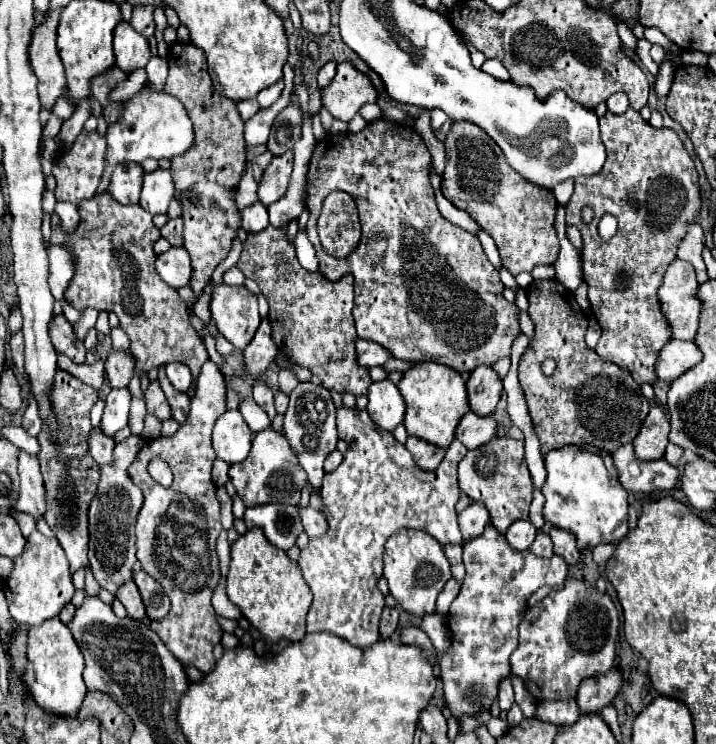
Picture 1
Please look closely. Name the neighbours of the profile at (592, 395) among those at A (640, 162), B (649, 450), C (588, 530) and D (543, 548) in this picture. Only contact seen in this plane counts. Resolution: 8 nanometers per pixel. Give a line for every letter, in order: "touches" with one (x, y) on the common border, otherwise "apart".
A: touches (618, 366)
B: touches (641, 424)
C: touches (563, 446)
D: apart

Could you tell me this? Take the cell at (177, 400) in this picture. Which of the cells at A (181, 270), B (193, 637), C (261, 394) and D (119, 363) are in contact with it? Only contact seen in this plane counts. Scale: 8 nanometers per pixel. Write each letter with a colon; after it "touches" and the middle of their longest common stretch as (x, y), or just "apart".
A: apart
B: touches (188, 412)
C: apart
D: apart

